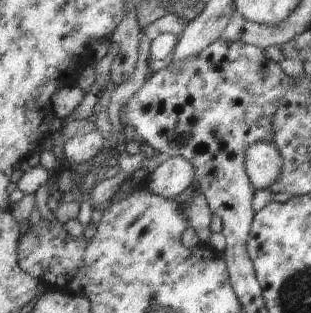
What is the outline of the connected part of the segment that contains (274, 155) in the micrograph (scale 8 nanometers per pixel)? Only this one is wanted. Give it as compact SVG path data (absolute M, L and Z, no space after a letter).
M259 141L251 145L246 169L257 190L269 189L284 169L284 158L275 142Z

